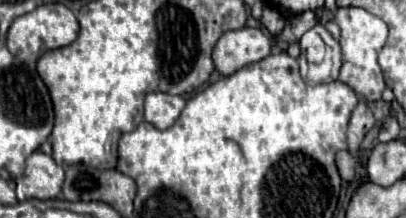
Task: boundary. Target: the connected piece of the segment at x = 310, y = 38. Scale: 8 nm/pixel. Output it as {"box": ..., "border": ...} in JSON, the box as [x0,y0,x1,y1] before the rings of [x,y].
{"box":[300,24,342,80],"border":[[[316,24],[312,30],[308,30],[308,32],[300,38],[300,48],[304,48],[306,58],[308,58],[310,64],[324,60],[326,46],[330,46],[330,48],[332,48],[332,54],[334,54],[334,66],[332,66],[330,78],[336,80],[336,78],[338,78],[340,64],[342,64],[342,56],[340,56],[338,42],[332,38],[332,34],[330,34],[322,24]]]}

